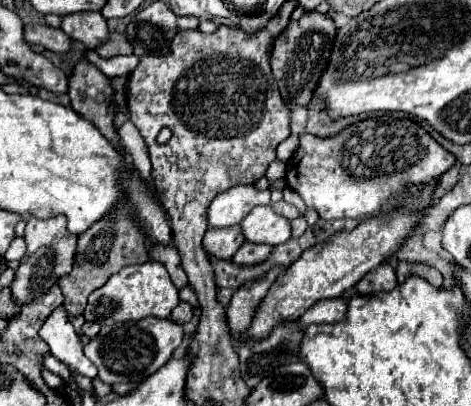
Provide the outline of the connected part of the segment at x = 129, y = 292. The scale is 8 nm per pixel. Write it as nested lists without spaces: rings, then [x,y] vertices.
[[[148,260],[144,264],[122,268],[102,288],[92,292],[88,298],[88,306],[84,310],[84,318],[100,326],[110,326],[116,322],[126,322],[126,320],[140,320],[146,316],[168,318],[172,308],[178,306],[178,302],[180,302],[178,290],[174,288],[164,264],[156,260]]]

